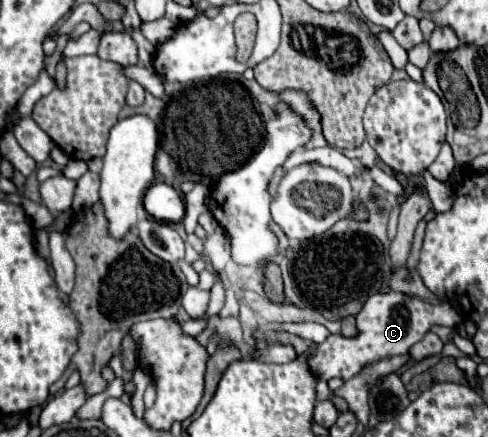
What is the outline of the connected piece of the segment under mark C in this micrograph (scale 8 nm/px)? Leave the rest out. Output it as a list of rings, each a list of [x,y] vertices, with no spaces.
[[[374,293],[362,307],[362,311],[356,315],[356,329],[358,333],[354,337],[342,337],[342,335],[328,335],[324,345],[318,345],[316,355],[308,361],[310,369],[320,379],[352,379],[356,377],[364,367],[376,365],[378,361],[394,355],[406,355],[408,349],[418,343],[432,325],[458,325],[462,321],[462,313],[454,303],[442,301],[438,305],[424,303],[422,299],[414,295],[402,295],[402,293]]]

